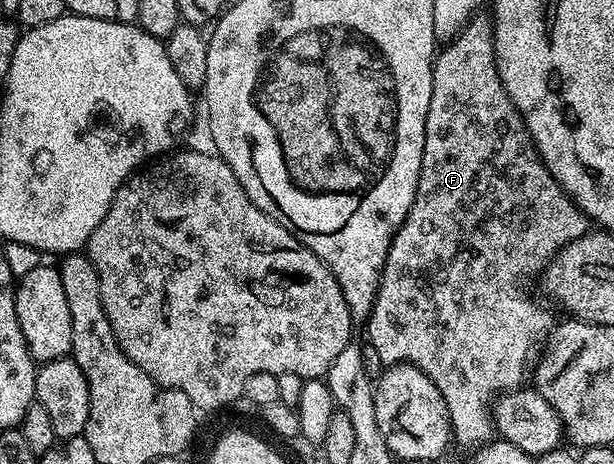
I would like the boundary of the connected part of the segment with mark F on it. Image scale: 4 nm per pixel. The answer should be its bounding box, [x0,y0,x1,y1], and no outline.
[364,17,588,448]

